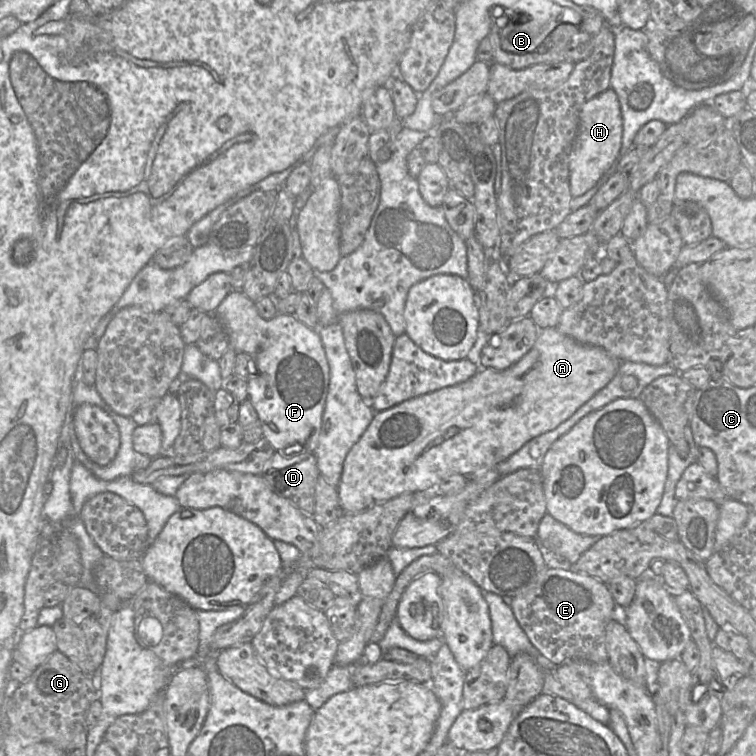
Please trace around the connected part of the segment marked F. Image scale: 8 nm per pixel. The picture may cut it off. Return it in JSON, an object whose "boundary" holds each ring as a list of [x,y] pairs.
{"boundary":[[[232,290],[216,308],[214,314],[225,329],[230,347],[235,349],[237,352],[249,354],[253,359],[253,363],[256,367],[256,374],[249,376],[247,379],[248,400],[251,402],[257,413],[257,423],[259,423],[263,437],[270,443],[275,452],[284,450],[286,447],[293,444],[299,444],[302,452],[314,453],[318,444],[322,425],[322,416],[329,386],[329,365],[318,329],[306,326],[300,322],[295,315],[277,314],[272,319],[263,319],[256,309],[255,302],[244,295],[241,290]]]}

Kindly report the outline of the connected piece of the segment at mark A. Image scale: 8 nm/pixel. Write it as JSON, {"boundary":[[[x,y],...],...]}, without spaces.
{"boundary":[[[557,327],[539,329],[538,338],[532,349],[510,368],[496,370],[480,367],[479,371],[473,377],[462,383],[420,395],[403,401],[389,409],[375,412],[368,428],[352,446],[344,460],[341,478],[337,487],[340,505],[344,513],[361,512],[375,504],[388,501],[404,493],[433,491],[442,479],[453,474],[462,474],[469,477],[481,475],[496,468],[499,463],[508,459],[527,442],[539,435],[554,430],[570,418],[582,405],[588,402],[612,380],[621,363],[622,361],[613,357],[604,349],[580,343],[572,337],[563,334]]]}

